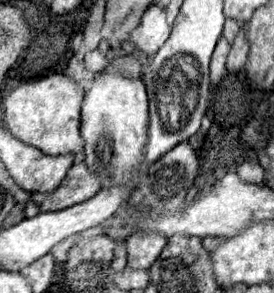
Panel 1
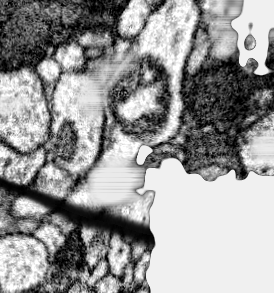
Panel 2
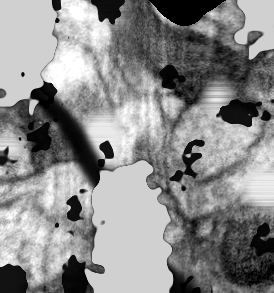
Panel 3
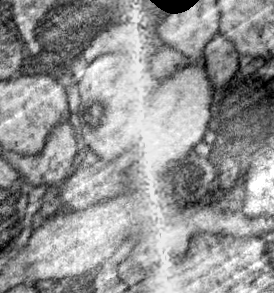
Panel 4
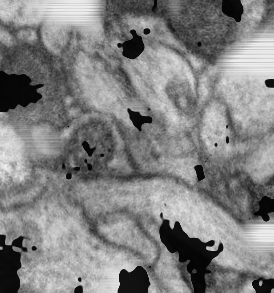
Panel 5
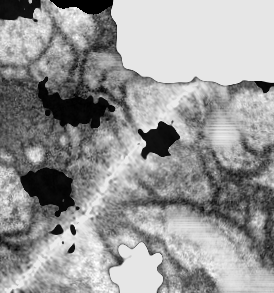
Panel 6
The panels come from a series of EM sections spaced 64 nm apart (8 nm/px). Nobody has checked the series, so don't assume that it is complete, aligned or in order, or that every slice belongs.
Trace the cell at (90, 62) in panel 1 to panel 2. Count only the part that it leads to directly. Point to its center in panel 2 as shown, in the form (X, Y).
(71, 56)

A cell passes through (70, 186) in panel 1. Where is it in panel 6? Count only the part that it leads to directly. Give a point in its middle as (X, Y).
(177, 174)

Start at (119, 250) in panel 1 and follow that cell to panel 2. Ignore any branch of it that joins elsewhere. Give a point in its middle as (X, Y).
(118, 255)

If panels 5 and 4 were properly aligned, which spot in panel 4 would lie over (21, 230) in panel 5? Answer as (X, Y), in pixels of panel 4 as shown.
(255, 257)

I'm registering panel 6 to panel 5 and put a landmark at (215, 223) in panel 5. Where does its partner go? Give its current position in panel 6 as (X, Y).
(225, 247)

